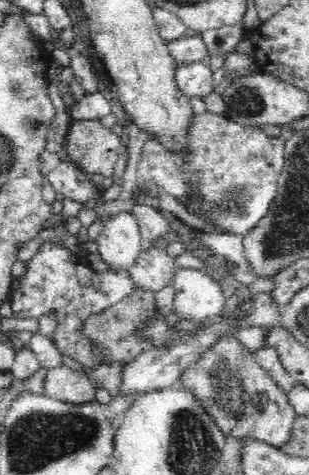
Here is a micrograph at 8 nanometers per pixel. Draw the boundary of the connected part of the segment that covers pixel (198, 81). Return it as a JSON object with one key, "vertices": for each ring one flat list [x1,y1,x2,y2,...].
{"vertices":[[205,62,178,65,177,84,190,98,206,99,215,91,215,77]]}

